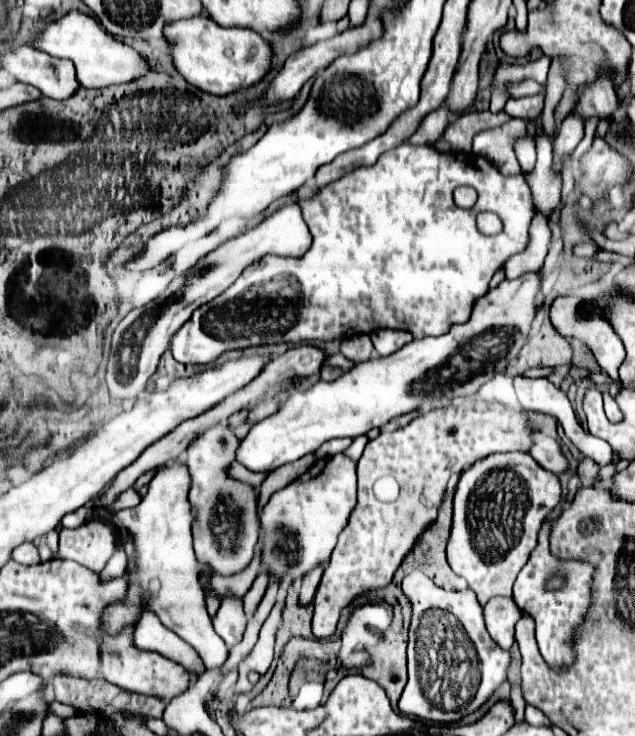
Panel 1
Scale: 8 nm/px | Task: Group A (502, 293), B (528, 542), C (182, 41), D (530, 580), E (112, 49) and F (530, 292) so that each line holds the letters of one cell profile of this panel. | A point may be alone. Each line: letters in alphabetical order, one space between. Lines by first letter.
A F
B
C
D
E

